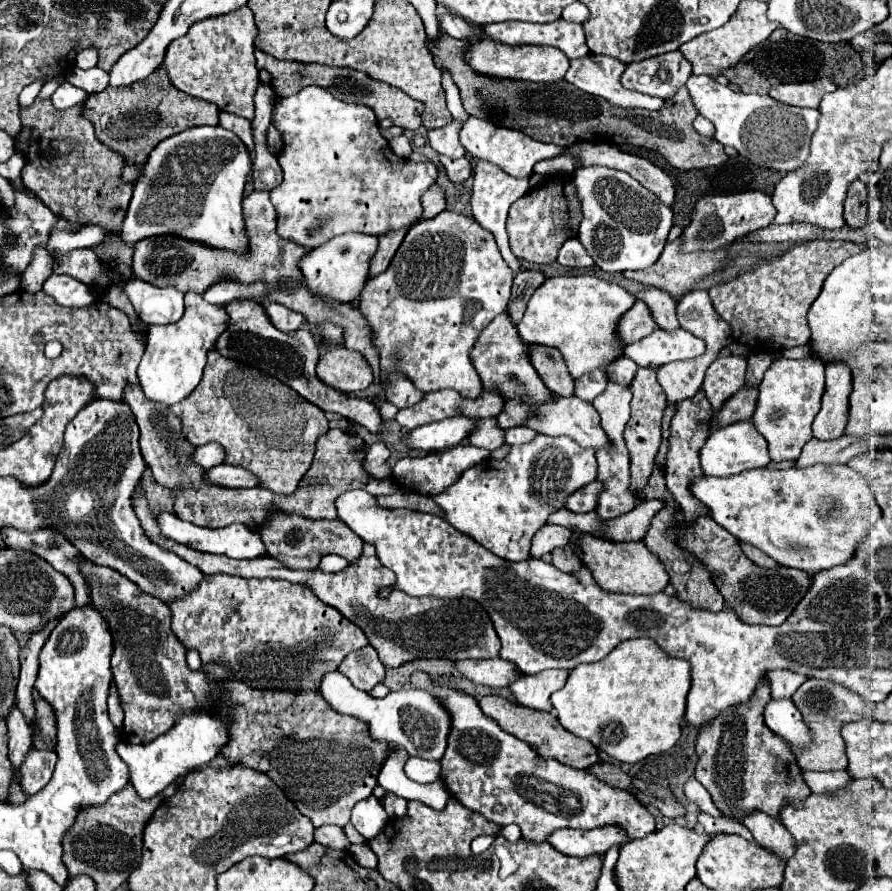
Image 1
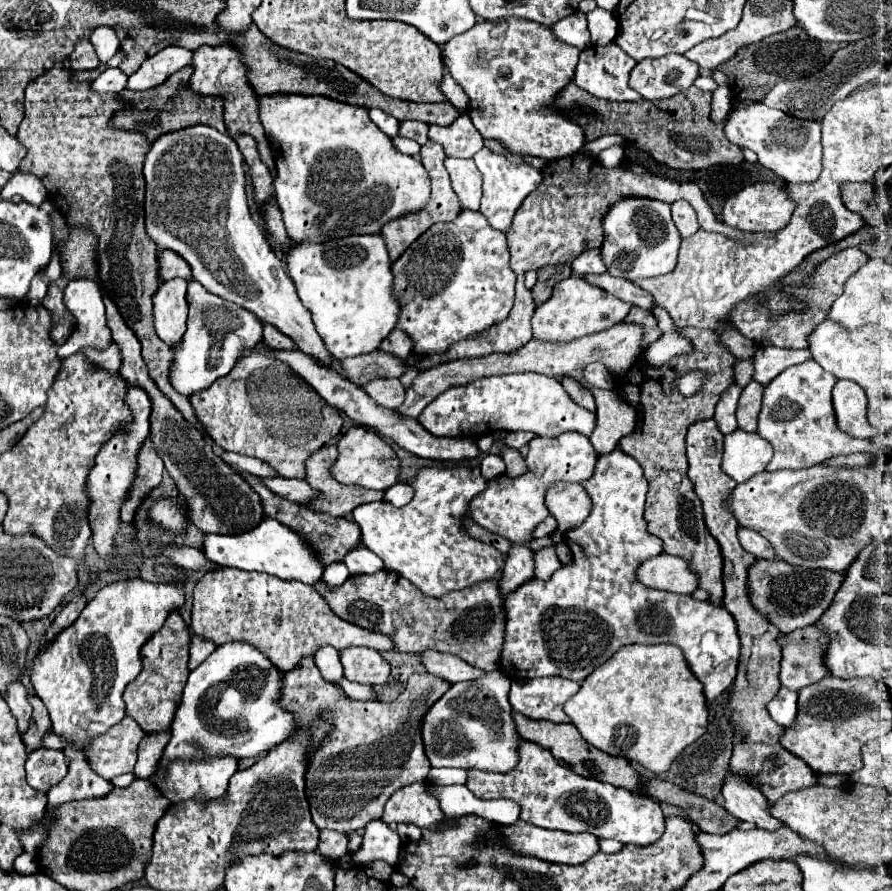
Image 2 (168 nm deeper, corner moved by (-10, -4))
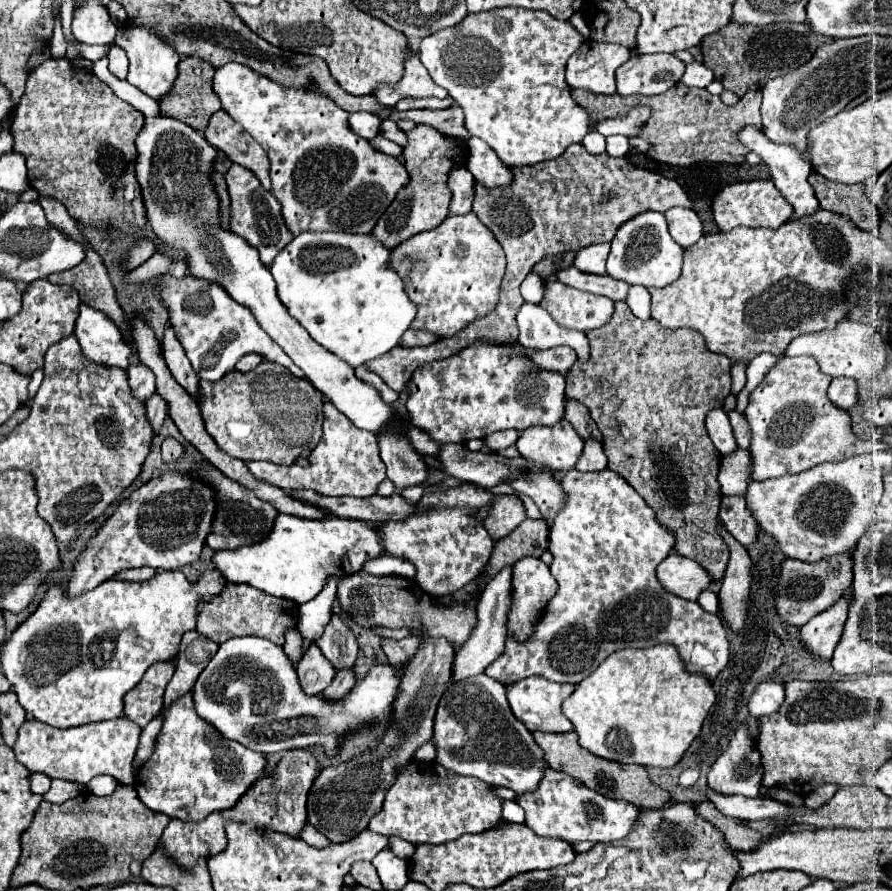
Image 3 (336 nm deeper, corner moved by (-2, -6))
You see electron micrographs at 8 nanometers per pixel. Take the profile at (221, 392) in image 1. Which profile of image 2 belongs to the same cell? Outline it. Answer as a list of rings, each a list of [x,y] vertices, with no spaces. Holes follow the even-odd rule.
[[[251,352],[237,360],[229,376],[217,378],[215,384],[211,384],[207,390],[193,394],[191,406],[195,410],[195,418],[203,424],[207,436],[217,448],[265,460],[283,478],[303,480],[307,476],[307,458],[315,454],[321,446],[331,442],[343,426],[343,418],[339,416],[339,412],[327,406],[327,402],[317,392],[313,392],[295,372],[291,372],[287,364],[279,364],[271,356],[263,356],[257,352]]]

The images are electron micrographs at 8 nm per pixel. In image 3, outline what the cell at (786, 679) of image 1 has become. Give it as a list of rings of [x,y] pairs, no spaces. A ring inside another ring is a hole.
[[[849,588],[847,594],[841,596],[831,608],[813,616],[813,620],[809,620],[807,624],[801,626],[799,640],[805,644],[805,648],[811,654],[815,654],[823,660],[829,660],[833,656],[833,650],[843,634],[851,596],[853,596],[853,590]]]

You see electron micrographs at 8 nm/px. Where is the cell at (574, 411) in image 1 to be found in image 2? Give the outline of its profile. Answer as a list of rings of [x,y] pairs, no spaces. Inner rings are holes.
[[[525,372],[509,376],[491,376],[449,388],[425,406],[417,418],[433,436],[483,436],[497,430],[529,430],[537,436],[551,438],[563,432],[579,432],[591,436],[597,424],[597,414],[577,406],[563,390],[557,378]]]

